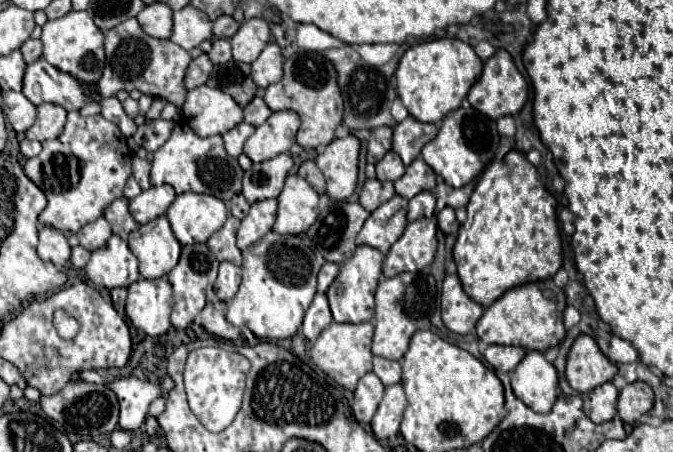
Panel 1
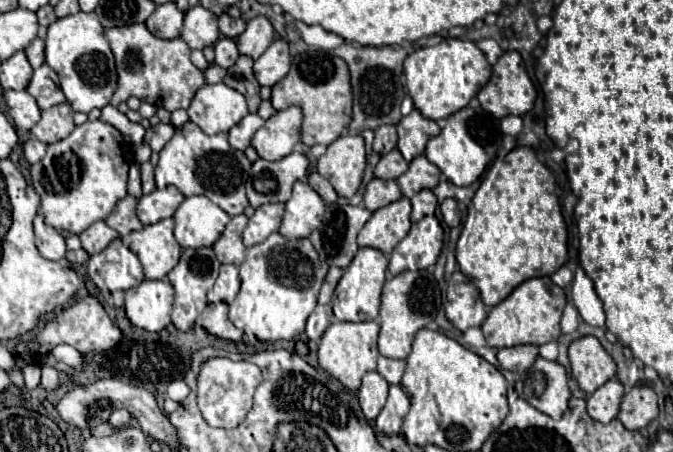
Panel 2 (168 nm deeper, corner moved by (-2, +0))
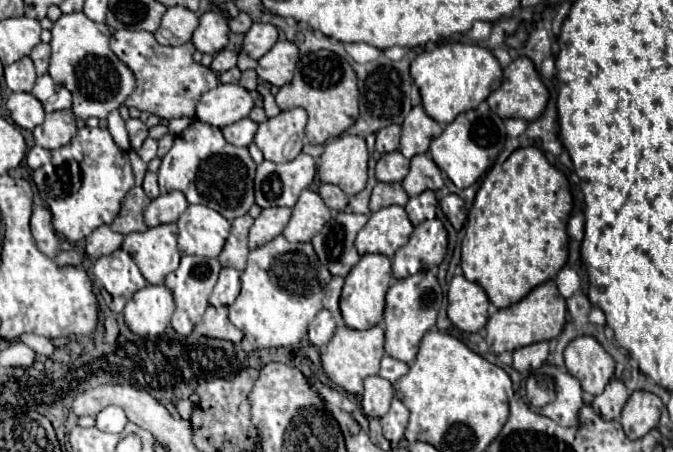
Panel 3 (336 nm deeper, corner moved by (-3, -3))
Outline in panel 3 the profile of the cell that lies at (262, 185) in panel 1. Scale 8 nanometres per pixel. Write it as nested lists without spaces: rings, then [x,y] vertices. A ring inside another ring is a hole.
[[[307,153],[289,163],[263,161],[255,177],[255,203],[259,207],[293,207],[303,189],[315,179],[315,159]]]

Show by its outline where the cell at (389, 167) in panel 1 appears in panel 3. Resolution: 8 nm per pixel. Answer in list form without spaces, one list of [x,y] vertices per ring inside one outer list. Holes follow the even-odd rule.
[[[399,151],[385,153],[377,161],[375,175],[379,181],[403,181],[403,177],[409,173],[409,159],[405,159]]]

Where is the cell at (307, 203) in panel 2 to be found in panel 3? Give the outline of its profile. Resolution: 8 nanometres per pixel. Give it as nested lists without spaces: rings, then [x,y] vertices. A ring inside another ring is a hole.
[[[305,189],[293,207],[293,215],[283,231],[287,241],[311,241],[331,219],[331,211],[317,191]]]

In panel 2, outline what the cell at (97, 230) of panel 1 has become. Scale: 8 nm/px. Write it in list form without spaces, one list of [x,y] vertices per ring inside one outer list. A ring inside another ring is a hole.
[[[100,220],[100,222],[94,222],[92,226],[88,226],[88,228],[80,234],[80,240],[82,240],[82,248],[84,248],[88,254],[98,254],[98,252],[102,252],[116,236],[118,236],[118,232],[112,230],[104,220]]]

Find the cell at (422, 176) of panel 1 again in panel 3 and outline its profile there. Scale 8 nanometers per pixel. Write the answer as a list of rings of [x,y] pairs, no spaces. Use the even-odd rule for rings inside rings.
[[[415,155],[411,159],[411,169],[409,169],[407,177],[401,181],[401,185],[409,197],[415,197],[427,189],[431,189],[431,191],[441,189],[443,175],[429,155]]]

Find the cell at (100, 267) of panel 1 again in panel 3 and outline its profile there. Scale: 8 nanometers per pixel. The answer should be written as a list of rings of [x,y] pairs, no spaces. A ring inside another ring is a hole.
[[[123,249],[99,257],[93,264],[91,274],[95,276],[93,281],[98,285],[101,283],[111,295],[131,297],[135,291],[147,285],[139,267]]]

